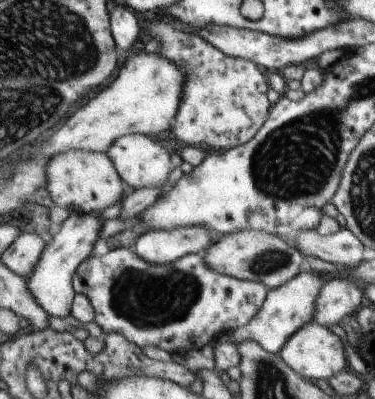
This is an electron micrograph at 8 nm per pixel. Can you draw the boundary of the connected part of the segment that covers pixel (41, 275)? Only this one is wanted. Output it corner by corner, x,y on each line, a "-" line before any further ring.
72,211
61,226
49,235
40,264
34,266
32,274
25,282
34,300
44,308
48,315
63,319
72,316
72,301
75,295
72,274
84,260
90,258
95,242
100,238
100,232
104,226
101,215
94,212
86,214
86,212

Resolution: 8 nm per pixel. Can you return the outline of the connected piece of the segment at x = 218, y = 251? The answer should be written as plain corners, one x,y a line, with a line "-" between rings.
238,230
221,236
221,239
210,244
204,254
204,262
210,270
242,280
261,282
269,290
296,277
304,259
298,248
288,245
279,236
255,230

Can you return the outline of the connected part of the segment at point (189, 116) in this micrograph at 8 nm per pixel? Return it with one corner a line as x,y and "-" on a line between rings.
161,18
151,20
148,28
152,39
160,42
160,56
178,64
186,88
182,88
182,104
172,120
172,134
187,146
208,144
214,149
231,149
252,140
266,122
271,104
266,91
269,82
254,61
226,56
200,36

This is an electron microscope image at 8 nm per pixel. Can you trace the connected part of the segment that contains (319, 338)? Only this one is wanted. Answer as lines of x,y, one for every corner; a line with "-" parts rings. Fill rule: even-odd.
316,322
305,324
297,330
286,341
279,354
294,372
308,380
329,380
335,374
349,369
342,338

